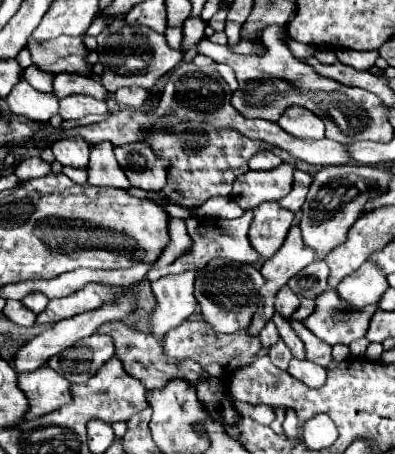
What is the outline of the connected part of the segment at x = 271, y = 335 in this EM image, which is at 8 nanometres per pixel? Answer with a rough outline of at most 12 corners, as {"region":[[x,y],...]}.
{"region":[[266,321],[258,337],[264,347],[280,339],[272,321]]}

